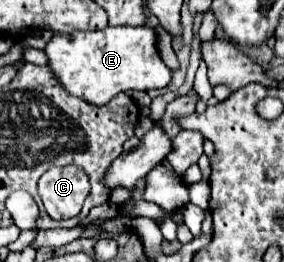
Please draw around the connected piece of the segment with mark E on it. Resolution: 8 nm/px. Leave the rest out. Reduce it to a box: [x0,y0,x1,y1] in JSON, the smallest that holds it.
[44,25,170,105]

